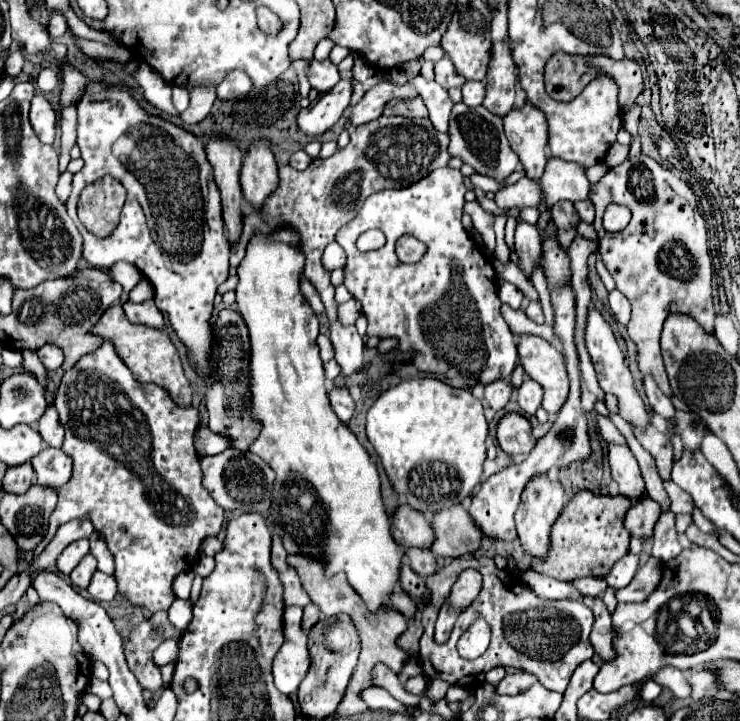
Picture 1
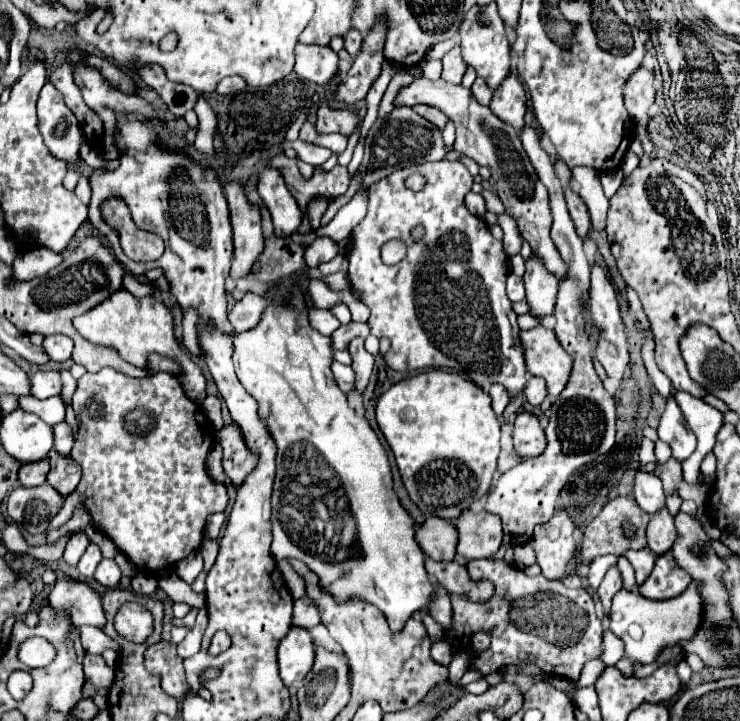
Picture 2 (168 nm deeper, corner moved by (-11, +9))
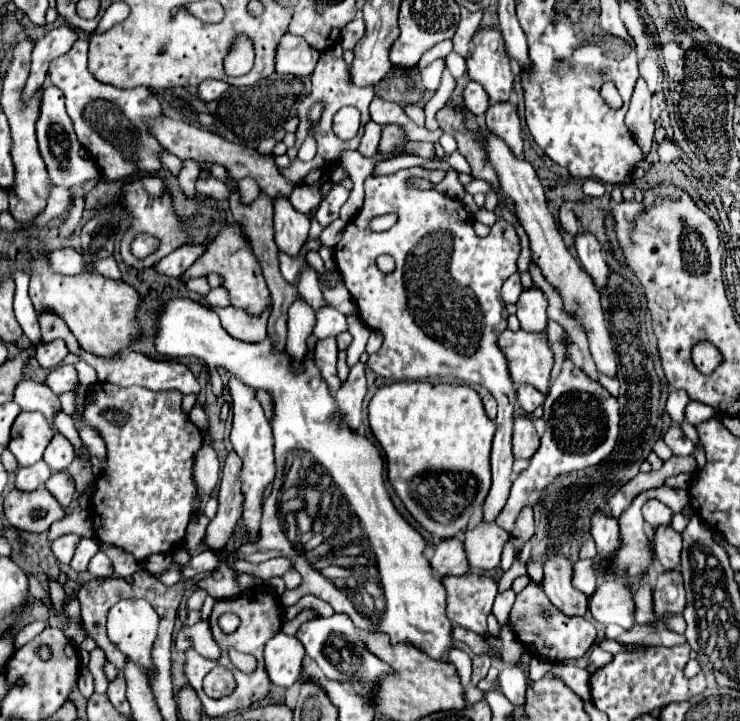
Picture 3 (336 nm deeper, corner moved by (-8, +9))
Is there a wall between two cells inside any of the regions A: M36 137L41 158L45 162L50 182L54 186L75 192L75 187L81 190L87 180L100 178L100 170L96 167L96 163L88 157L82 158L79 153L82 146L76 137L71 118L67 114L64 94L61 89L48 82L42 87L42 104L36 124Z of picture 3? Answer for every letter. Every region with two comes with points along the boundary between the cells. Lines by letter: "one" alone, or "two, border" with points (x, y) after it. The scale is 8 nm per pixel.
A: one

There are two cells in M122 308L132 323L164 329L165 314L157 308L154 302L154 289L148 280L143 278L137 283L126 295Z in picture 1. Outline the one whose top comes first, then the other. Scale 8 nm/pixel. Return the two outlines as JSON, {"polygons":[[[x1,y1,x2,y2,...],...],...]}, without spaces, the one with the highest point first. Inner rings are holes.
{"polygons":[[[143,278,142,281,138,282,135,288,133,288,133,290,126,295,126,298,135,303,154,299,153,286,148,280]],[[125,298,122,302,122,308,127,319,132,323,164,329,165,314,157,308,154,299,135,303]]]}

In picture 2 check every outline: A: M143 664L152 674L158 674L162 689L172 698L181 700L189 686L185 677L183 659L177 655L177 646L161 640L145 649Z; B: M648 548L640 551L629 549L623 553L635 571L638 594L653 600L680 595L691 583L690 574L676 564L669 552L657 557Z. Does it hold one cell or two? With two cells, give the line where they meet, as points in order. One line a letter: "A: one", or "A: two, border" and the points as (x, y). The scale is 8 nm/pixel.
A: one
B: two, border (658, 557), (654, 561), (647, 577), (637, 586)

